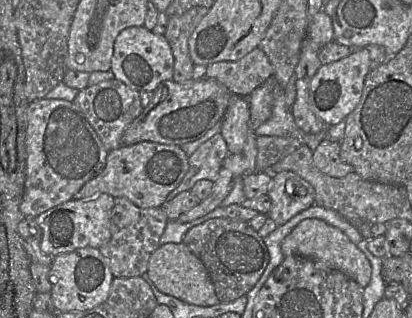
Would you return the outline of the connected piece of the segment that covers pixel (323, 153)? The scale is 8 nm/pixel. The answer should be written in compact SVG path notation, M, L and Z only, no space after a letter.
M324 139L313 151L313 164L322 173L331 177L345 177L354 168L341 160L340 142Z

